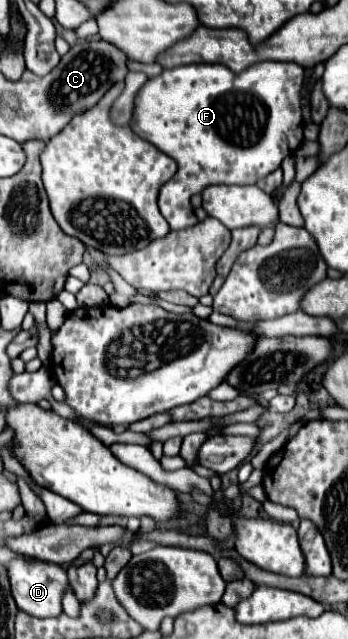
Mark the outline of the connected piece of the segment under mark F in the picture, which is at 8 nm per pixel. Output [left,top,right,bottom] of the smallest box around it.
[130,62,304,230]

